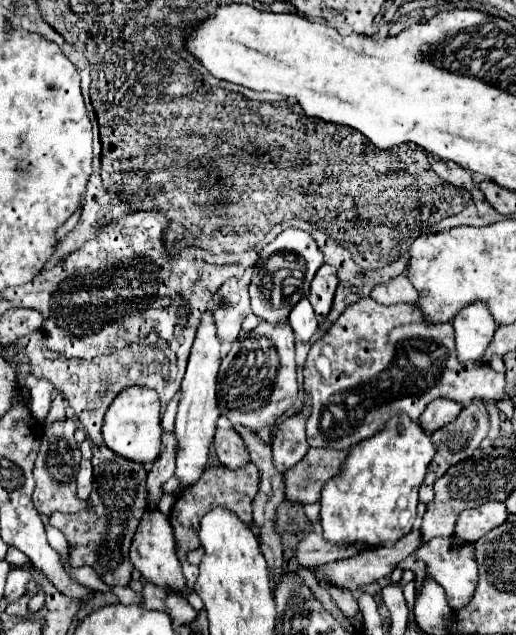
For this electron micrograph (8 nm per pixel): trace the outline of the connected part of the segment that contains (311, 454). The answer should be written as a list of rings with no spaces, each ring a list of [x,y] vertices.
[[[310,448],[306,456],[284,474],[286,498],[290,504],[310,504],[320,500],[324,484],[338,474],[348,450]]]

